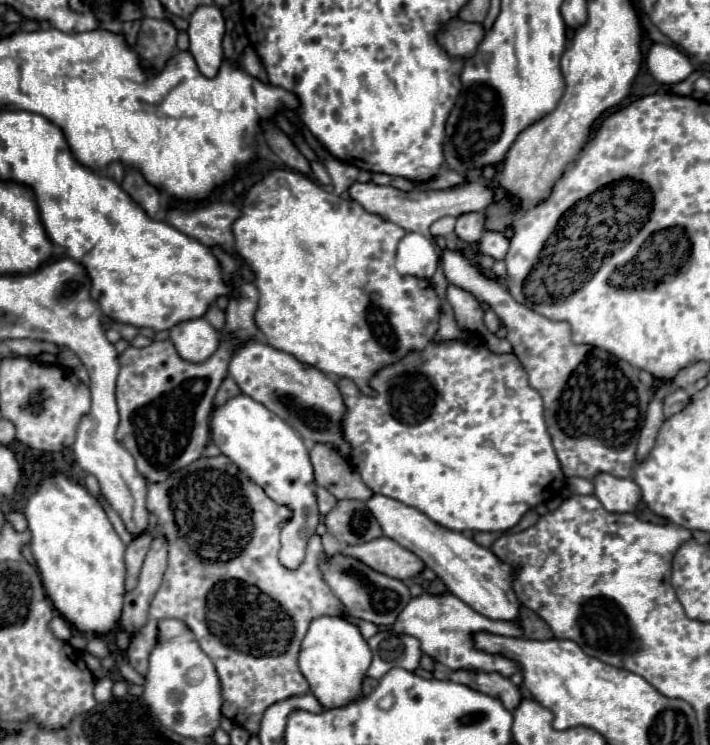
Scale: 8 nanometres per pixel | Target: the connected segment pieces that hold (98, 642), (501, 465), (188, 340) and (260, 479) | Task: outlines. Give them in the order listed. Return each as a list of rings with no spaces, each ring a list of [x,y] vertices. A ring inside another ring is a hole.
[[[102,637],[90,639],[88,645],[86,645],[86,651],[88,651],[90,655],[94,655],[94,657],[106,657],[106,655],[108,655],[108,647],[106,647],[106,643],[102,641]]]
[[[462,339],[450,341],[450,343],[430,343],[424,351],[414,351],[408,353],[402,361],[388,365],[384,369],[380,369],[372,381],[370,381],[372,389],[376,389],[376,397],[368,397],[364,393],[360,393],[360,389],[350,381],[350,379],[342,379],[338,383],[340,393],[344,397],[344,403],[348,407],[346,417],[344,417],[344,439],[350,441],[352,445],[352,455],[348,459],[348,463],[352,467],[358,469],[362,481],[380,495],[398,499],[404,505],[410,505],[414,509],[418,509],[420,513],[424,513],[428,519],[432,519],[434,523],[452,529],[452,531],[506,531],[512,529],[526,511],[534,509],[540,503],[550,501],[556,491],[560,491],[564,487],[564,473],[560,469],[558,457],[554,457],[554,447],[552,447],[552,437],[546,429],[544,423],[544,407],[540,409],[540,393],[536,393],[536,389],[532,389],[528,385],[528,375],[522,369],[520,361],[508,353],[508,355],[494,355],[490,349],[486,349],[486,345],[482,343],[466,343]]]
[[[200,317],[172,327],[170,341],[184,361],[202,363],[218,349],[220,333],[216,333],[216,329],[212,329],[212,325],[208,325],[208,321]]]
[[[248,395],[232,397],[226,401],[226,405],[216,407],[210,427],[214,445],[218,445],[220,451],[240,469],[244,469],[244,473],[248,473],[248,477],[256,481],[256,485],[260,485],[272,501],[292,511],[280,535],[280,563],[288,569],[296,569],[304,561],[306,543],[316,533],[320,523],[320,511],[316,503],[318,483],[314,479],[314,467],[310,463],[304,439],[276,413],[268,411]]]

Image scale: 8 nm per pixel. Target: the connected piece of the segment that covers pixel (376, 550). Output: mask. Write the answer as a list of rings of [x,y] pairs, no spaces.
[[[378,537],[362,545],[348,545],[344,553],[348,553],[348,557],[364,561],[364,565],[376,569],[378,573],[400,581],[416,577],[424,569],[420,557],[416,557],[412,551],[404,549],[390,537]]]

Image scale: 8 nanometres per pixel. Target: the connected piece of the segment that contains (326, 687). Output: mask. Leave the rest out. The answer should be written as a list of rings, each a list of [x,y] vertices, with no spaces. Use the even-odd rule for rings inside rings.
[[[318,617],[310,623],[310,629],[300,649],[300,671],[310,685],[310,693],[324,705],[324,709],[336,709],[336,705],[348,705],[362,695],[362,681],[366,677],[372,651],[362,639],[356,625],[340,617]]]

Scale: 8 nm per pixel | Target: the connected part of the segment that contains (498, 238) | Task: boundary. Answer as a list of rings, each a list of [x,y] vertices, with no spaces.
[[[486,231],[478,243],[478,251],[484,255],[494,257],[496,261],[506,257],[508,251],[508,239],[502,233],[494,233],[494,231]]]

